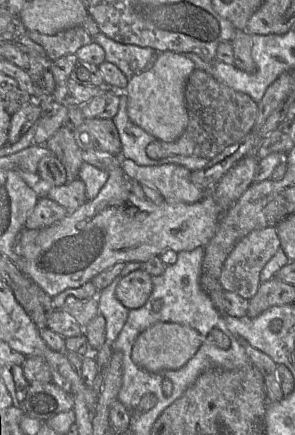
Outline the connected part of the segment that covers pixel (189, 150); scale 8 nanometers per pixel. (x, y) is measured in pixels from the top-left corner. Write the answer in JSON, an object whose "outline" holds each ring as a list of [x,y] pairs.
{"outline":[[[197,68],[186,82],[185,101],[189,117],[186,130],[173,142],[157,140],[149,144],[146,152],[150,158],[191,156],[213,159],[228,146],[244,138],[254,128],[258,116],[258,103],[249,95],[220,83]]]}

